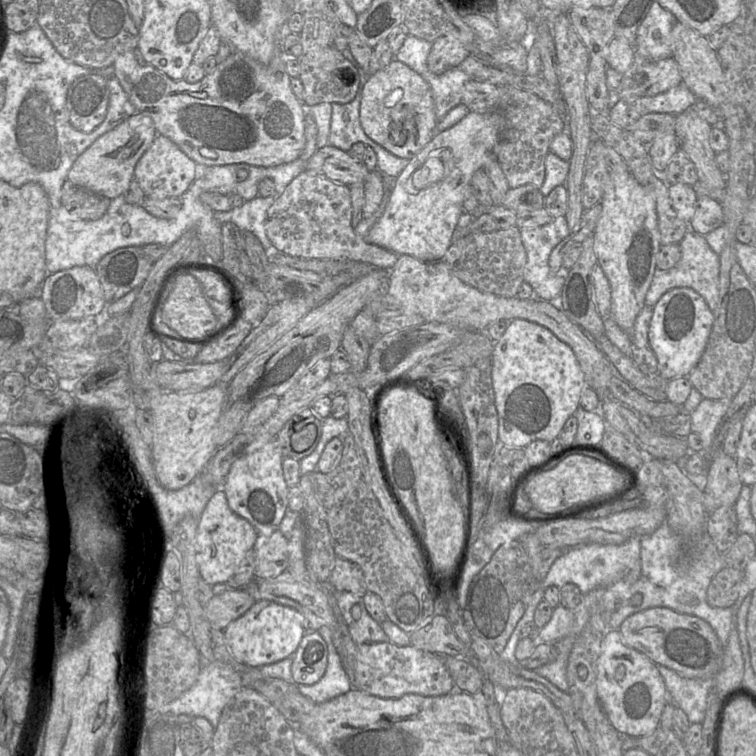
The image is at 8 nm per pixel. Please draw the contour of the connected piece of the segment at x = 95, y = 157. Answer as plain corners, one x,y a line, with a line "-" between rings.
138,111
113,130
100,136
79,155
69,170
67,180
109,199
123,196
134,179
137,162
157,135
151,117

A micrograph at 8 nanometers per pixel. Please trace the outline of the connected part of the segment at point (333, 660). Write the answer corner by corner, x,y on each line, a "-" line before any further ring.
323,626
318,632
328,645
326,672
315,684
297,684
299,691
316,704
332,700
353,688
351,680
344,669
342,659
334,647
331,629

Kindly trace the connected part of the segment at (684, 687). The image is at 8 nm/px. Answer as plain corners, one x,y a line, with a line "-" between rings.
657,665
657,668
667,688
670,701
685,712
691,724
702,724
708,694
714,689
714,677
686,678
663,665

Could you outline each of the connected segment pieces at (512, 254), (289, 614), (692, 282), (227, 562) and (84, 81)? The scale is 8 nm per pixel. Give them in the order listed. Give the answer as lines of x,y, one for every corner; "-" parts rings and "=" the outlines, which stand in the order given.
517,225
489,233
472,233
454,240
440,261
464,283
502,297
516,297
524,282
527,262
520,228
=
259,600
223,630
226,644
234,658
250,668
276,663
297,650
306,633
304,618
297,610
268,600
=
688,228
679,246
682,252
681,259
671,269
656,269
645,297
645,304
654,307
667,291
677,287
689,287
699,293
708,304
709,308
714,311
719,303
720,255
711,249
705,236
697,234
690,228
=
218,488
197,522
195,553
202,579
211,586
227,583
246,553
254,547
257,535
256,529
247,520
230,509
225,492
=
96,74
84,75
72,82
67,91
66,107
72,126
84,133
98,127
109,105
107,79

